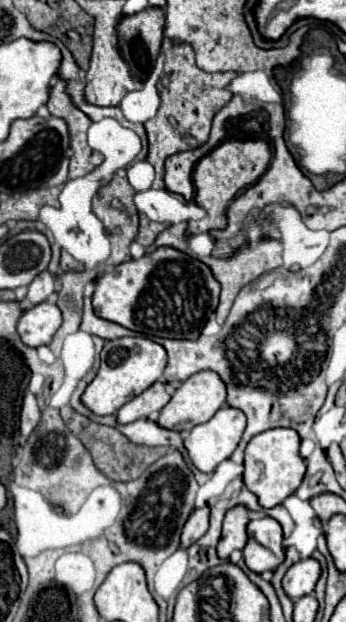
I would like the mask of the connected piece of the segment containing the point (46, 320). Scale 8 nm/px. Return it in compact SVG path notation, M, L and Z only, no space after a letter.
M43 301L21 315L17 331L29 347L39 347L49 345L59 327L61 327L59 307L51 301Z

